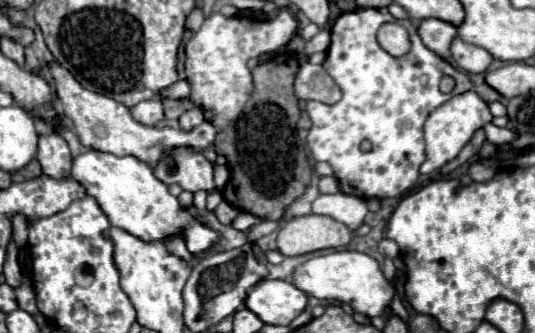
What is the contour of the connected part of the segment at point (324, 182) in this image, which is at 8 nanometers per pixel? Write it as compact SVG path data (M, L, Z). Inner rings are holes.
M320 177L318 187L320 187L322 193L338 193L340 191L340 185L338 185L336 177Z

